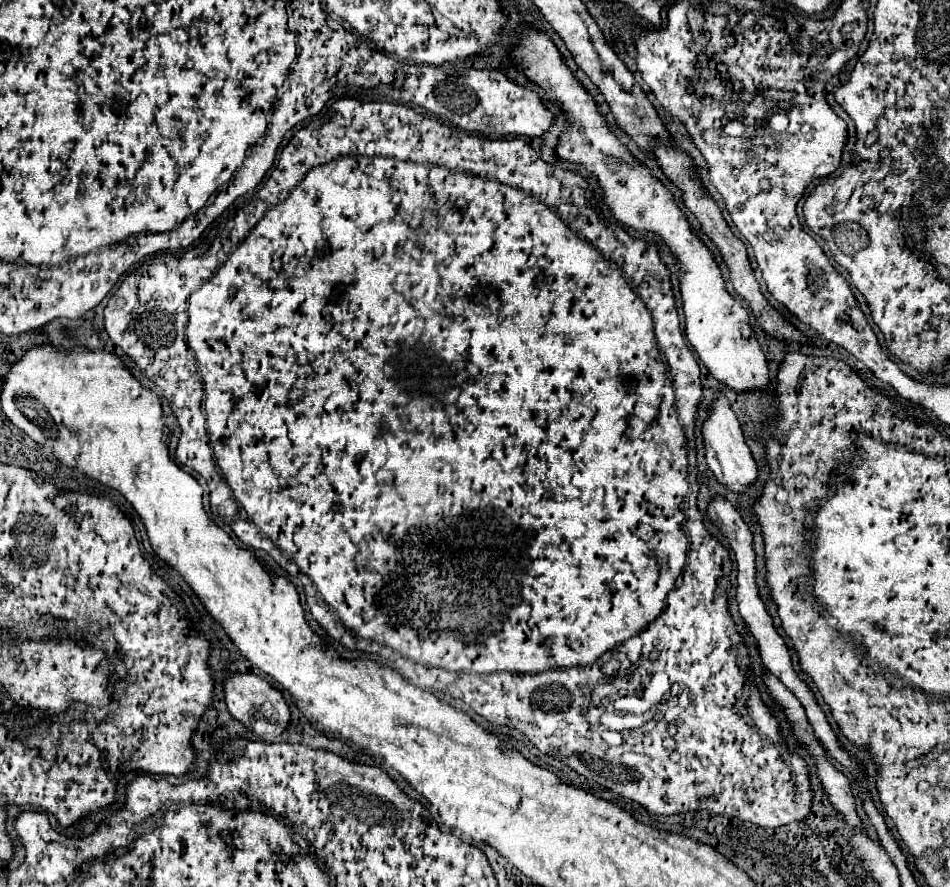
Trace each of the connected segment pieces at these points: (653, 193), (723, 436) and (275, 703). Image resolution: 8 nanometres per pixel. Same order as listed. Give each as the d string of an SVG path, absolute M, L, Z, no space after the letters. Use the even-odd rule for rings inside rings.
M523 29L519 45L511 51L513 63L527 75L527 79L543 89L543 97L553 105L559 105L567 115L571 115L571 127L561 135L557 153L575 165L585 167L597 177L605 191L605 201L613 215L627 227L637 231L651 231L667 241L673 255L681 265L681 299L687 317L685 335L699 359L705 363L709 373L725 387L733 391L755 391L765 389L769 379L767 359L753 335L749 325L747 309L725 289L721 271L711 255L711 251L693 235L687 219L679 211L671 193L649 173L649 169L635 161L635 157L619 143L619 139L609 129L605 117L599 113L591 95L575 81L569 67L563 63L555 43L539 33L537 29Z
M723 393L713 403L711 417L703 425L703 437L705 437L705 449L707 449L707 465L711 473L715 475L715 479L721 485L725 485L731 493L745 493L757 481L757 465L751 457L749 447L745 445L741 425Z
M241 673L241 675L227 677L225 679L225 701L227 701L229 713L263 741L273 741L275 737L279 737L291 721L291 711L289 711L289 705L283 693L275 689L269 681L253 673Z

